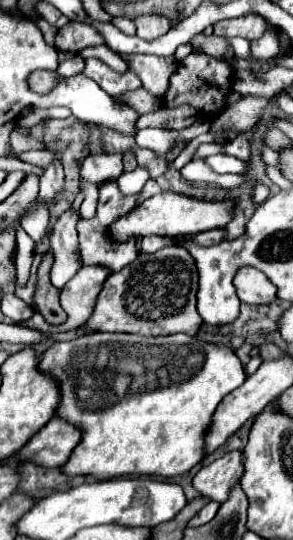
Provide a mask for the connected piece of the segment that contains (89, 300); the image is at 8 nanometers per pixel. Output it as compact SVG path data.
M92 265L92 267L82 267L62 289L60 293L60 305L68 313L68 321L62 325L53 326L47 324L43 316L35 312L32 319L19 323L20 326L30 327L42 332L66 332L68 329L82 327L88 317L92 315L96 297L102 289L104 279L110 275L108 269Z

